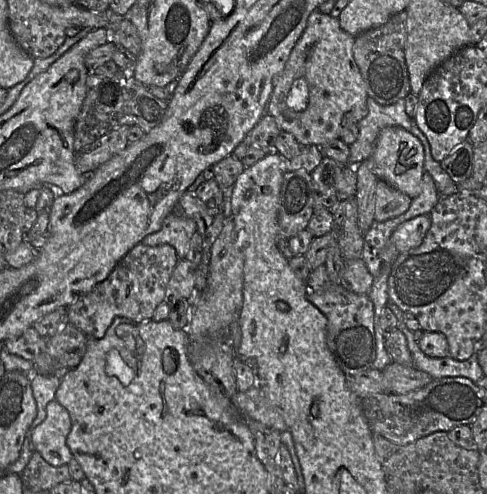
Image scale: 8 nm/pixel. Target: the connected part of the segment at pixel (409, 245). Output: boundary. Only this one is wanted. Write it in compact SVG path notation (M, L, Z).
M419 215L400 224L390 237L399 255L420 246L431 226L430 215Z

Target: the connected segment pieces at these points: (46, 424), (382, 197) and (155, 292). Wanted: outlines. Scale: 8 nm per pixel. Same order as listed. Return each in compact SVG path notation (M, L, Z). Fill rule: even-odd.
M52 400L47 404L44 421L32 432L32 445L49 465L68 465L73 457L66 443L70 430L68 411L56 400Z
M378 179L375 190L374 219L378 222L404 214L410 207L412 198Z
M138 243L122 257L105 280L67 307L68 321L87 337L101 339L116 317L136 322L151 320L156 307L164 300L178 261L176 250L168 244L152 247Z

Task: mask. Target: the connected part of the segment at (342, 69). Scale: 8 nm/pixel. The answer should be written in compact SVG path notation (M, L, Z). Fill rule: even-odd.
M314 10L306 28L292 49L284 69L273 78L273 91L267 104L267 113L272 115L280 130L291 133L305 146L324 146L341 138L343 129L358 123L367 116L366 85L353 55L355 37L340 27L338 18Z

